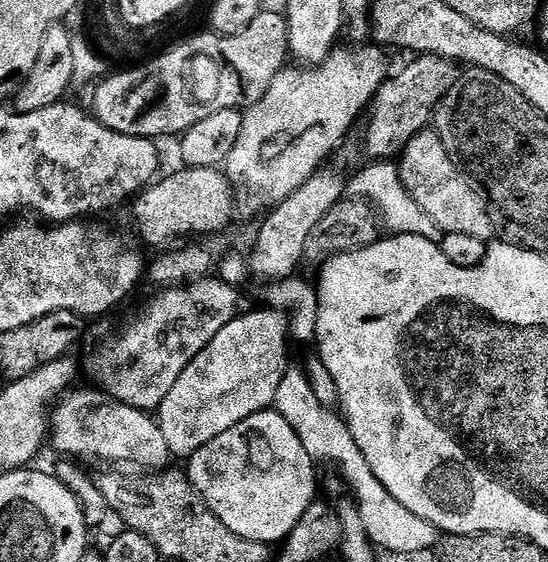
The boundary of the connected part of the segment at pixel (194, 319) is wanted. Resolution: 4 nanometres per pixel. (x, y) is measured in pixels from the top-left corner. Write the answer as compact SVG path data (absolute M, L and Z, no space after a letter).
M207 276L197 279L189 284L163 289L158 295L143 308L142 314L138 314L126 327L122 334L115 336L111 342L106 342L90 359L84 362L84 370L90 373L90 378L95 387L100 388L101 393L114 398L117 402L128 404L137 410L147 412L157 411L162 405L164 396L172 392L172 384L180 380L180 372L188 368L188 364L201 350L208 348L210 341L232 320L237 318L243 309L239 287L230 286L218 276Z

